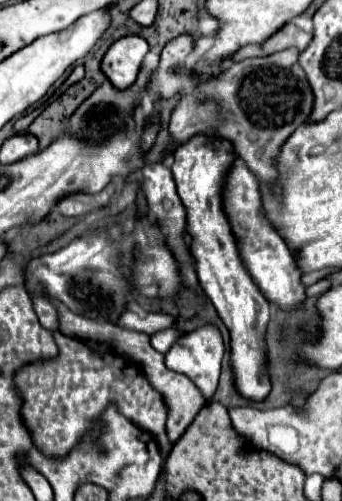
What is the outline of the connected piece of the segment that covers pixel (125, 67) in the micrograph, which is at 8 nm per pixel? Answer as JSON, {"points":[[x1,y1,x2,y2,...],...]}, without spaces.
{"points":[[137,35,121,37,103,55,101,71,107,75,107,79,111,79,113,87,123,91,135,83,141,61,147,55,147,51,149,45,143,37]]}

